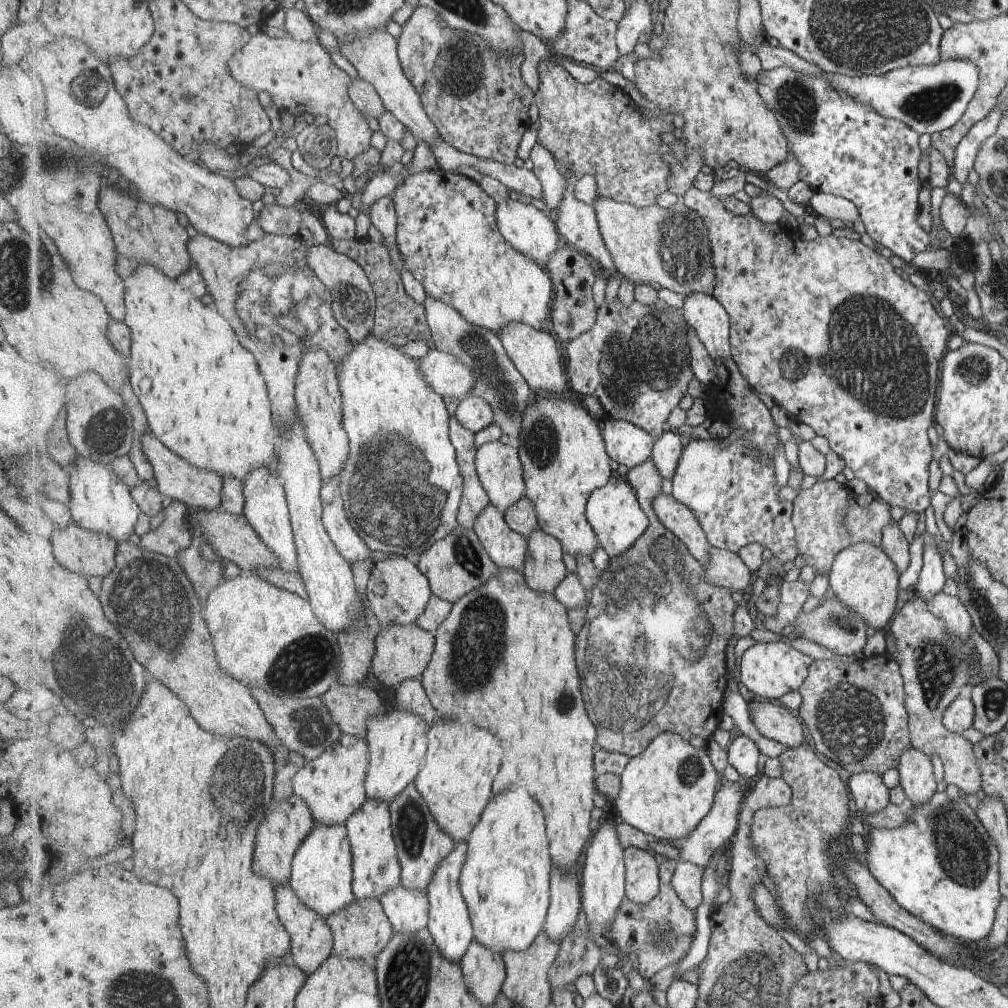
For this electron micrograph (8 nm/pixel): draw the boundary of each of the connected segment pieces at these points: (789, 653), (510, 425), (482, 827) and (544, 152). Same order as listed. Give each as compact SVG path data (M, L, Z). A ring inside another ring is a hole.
M789 642L755 643L743 653L740 660L741 685L749 695L766 701L781 700L786 694L800 690L814 662L811 656L803 654L801 650L795 650Z
M427 296L424 306L425 316L432 330L431 346L436 350L456 354L472 369L479 370L477 374L480 381L470 395L481 395L490 402L496 414L494 422L502 426L505 434L519 437L525 409L533 401L536 393L509 358L500 336L481 325L469 322L461 311L449 303Z
M519 788L495 796L467 840L468 860L460 876L460 885L468 902L470 919L476 932L475 940L501 954L508 950L527 950L540 936L548 920L553 860L547 832L541 804L525 788Z
M538 142L534 146L531 160L534 165L532 170L535 171L544 188L541 201L549 209L549 214L555 217L561 201L564 199L568 180L559 170L554 154L545 145Z

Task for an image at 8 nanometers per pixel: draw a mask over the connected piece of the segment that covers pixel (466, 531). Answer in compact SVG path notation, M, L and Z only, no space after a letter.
M459 524L445 538L433 543L429 550L421 554L417 565L430 579L430 587L435 595L455 604L472 590L481 588L500 568L489 556L476 530Z

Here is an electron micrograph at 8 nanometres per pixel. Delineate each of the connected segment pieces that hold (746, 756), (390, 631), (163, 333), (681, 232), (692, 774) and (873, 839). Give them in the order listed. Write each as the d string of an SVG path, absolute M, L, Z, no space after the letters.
M739 735L728 744L728 762L740 777L755 780L759 775L760 746L749 736Z
M417 622L410 625L391 625L381 628L376 638L376 653L372 660L372 673L383 684L397 688L407 679L421 678L432 661L436 635L421 628Z
M141 263L139 265L139 272L135 271L127 280L127 288L124 290L125 302L125 324L131 326L131 334L133 334L133 346L131 356L133 356L133 368L141 370L141 382L139 382L139 376L137 380L133 380L134 392L138 395L139 402L146 414L147 423L151 430L170 448L173 449L178 455L181 455L184 459L187 459L193 466L200 469L207 469L215 471L220 474L222 478L226 476L234 476L245 480L247 475L252 474L254 468L267 465L273 458L275 458L274 452L274 427L271 422L271 401L269 400L269 394L267 394L267 384L265 384L265 378L259 370L259 364L255 360L255 356L239 342L239 336L237 332L233 330L233 326L229 324L227 318L223 318L217 308L208 299L197 298L194 296L187 296L189 288L185 288L181 281L178 279L172 279L171 276L166 275L162 270L159 270L157 266L153 264Z
M598 194L593 206L617 272L625 278L635 285L658 282L684 296L694 292L715 294L716 274L708 227L683 199L668 209L656 204L636 208Z
M661 733L622 772L622 787L613 802L617 819L663 842L682 844L716 802L722 780L705 747L695 747L679 733Z
M950 789L948 791L935 791L933 796L929 797L923 804L914 806L911 810L911 814L906 814L906 819L903 824L900 824L897 828L875 828L866 827L867 834L865 837L866 847L866 860L869 870L873 873L873 878L882 886L888 893L896 900L897 904L906 910L908 913L923 919L929 926L935 927L943 934L951 935L956 940L968 944L974 942L976 944L982 944L985 940L985 936L989 934L991 930L991 924L993 924L995 909L1002 899L1001 894L997 892L997 846L994 843L993 838L988 834L988 831L984 829L983 824L976 817L976 813L969 807L969 798L960 796L953 793Z

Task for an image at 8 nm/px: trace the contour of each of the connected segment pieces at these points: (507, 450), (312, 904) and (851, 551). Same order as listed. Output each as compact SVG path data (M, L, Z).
M499 441L478 446L476 469L490 502L502 513L525 496L524 464L517 447Z
M317 822L295 853L289 884L309 908L328 918L331 914L351 906L357 900L353 890L352 864L352 842L346 825Z
M869 541L852 544L837 555L829 572L833 597L861 613L871 630L881 629L895 612L897 573L896 566L880 546Z

